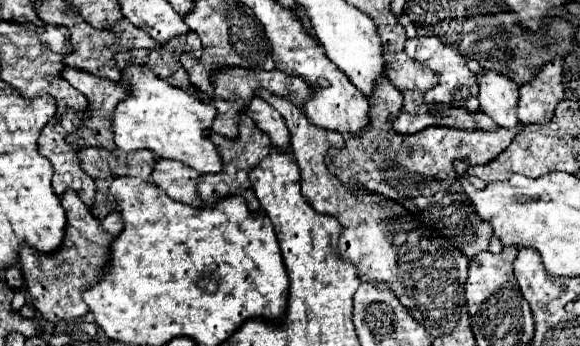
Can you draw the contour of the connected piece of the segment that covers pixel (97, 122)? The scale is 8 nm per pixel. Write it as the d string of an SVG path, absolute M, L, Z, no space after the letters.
M65 67L61 71L61 77L65 77L65 81L69 81L77 91L81 91L89 105L87 105L87 113L83 115L83 123L81 123L81 129L77 129L77 133L69 133L65 137L65 141L69 145L73 145L75 149L79 147L105 147L105 149L115 149L115 143L113 143L113 133L111 133L111 117L113 117L113 109L115 105L125 97L125 87L121 83L115 83L115 81L105 81L101 77L89 77L89 79L83 79L81 75L81 69L73 69L73 67Z

